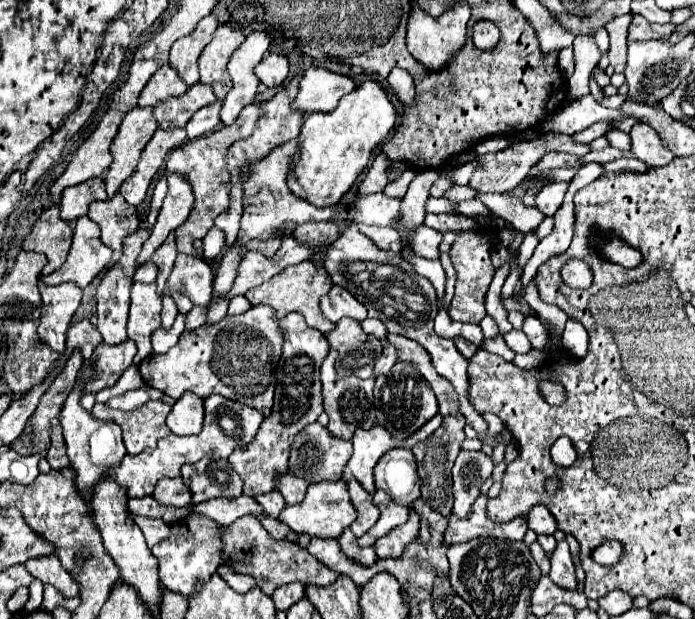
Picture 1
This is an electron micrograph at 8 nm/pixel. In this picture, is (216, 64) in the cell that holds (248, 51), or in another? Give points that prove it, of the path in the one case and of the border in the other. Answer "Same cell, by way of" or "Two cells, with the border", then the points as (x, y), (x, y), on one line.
Two cells, with the border (222, 102), (233, 87), (227, 68), (228, 61), (232, 57), (232, 53), (246, 40), (247, 36)

